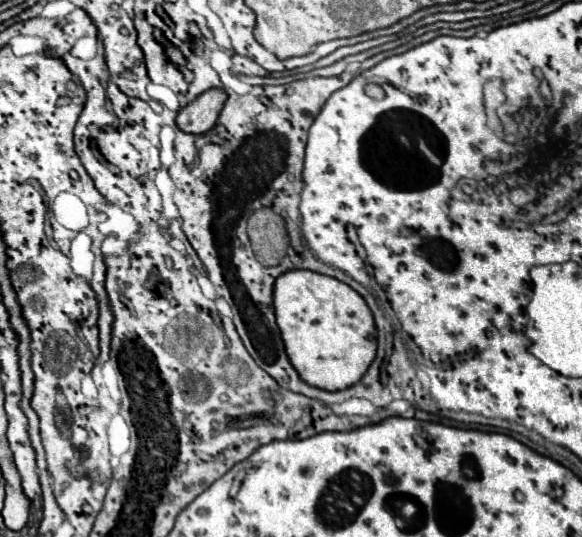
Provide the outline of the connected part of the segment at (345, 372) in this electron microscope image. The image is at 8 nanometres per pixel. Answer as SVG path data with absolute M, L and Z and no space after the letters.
M292 269L276 279L272 297L286 355L304 383L342 391L362 379L376 355L376 325L366 301L352 287L308 269Z

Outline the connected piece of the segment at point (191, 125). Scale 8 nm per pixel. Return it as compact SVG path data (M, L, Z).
M210 89L198 95L190 105L178 111L176 125L184 133L202 135L216 125L216 119L224 107L226 93L220 89Z

